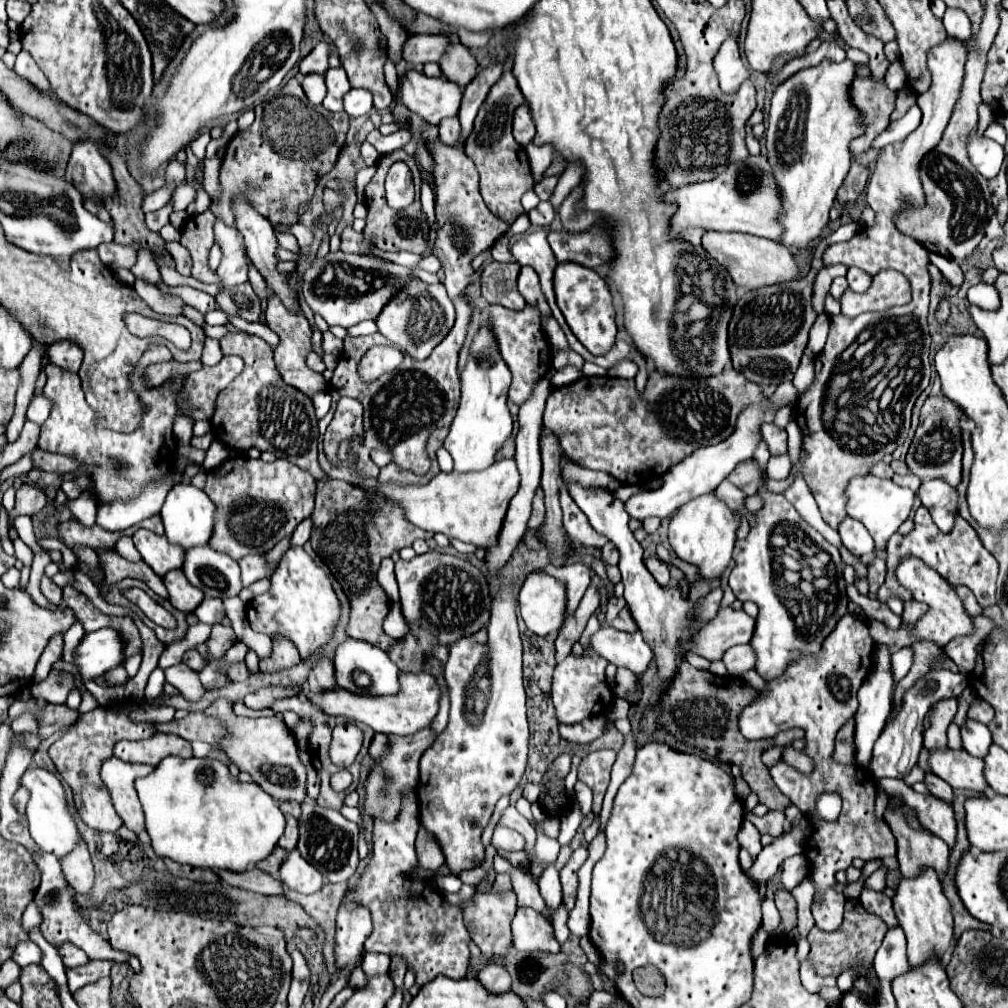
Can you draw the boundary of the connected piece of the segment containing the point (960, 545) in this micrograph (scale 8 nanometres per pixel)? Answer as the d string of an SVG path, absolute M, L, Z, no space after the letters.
M918 507L916 515L914 515L914 529L908 535L900 535L894 533L888 541L888 557L886 557L886 581L878 591L878 599L882 603L888 601L890 595L900 595L902 601L910 601L912 593L902 587L894 575L898 563L902 561L902 557L918 557L922 559L926 565L930 565L934 571L938 571L950 585L966 585L978 599L978 603L982 607L994 605L996 603L996 575L998 575L998 563L994 561L994 557L984 549L984 545L980 543L976 531L962 519L958 517L952 533L942 533L930 519L930 513L926 507Z

